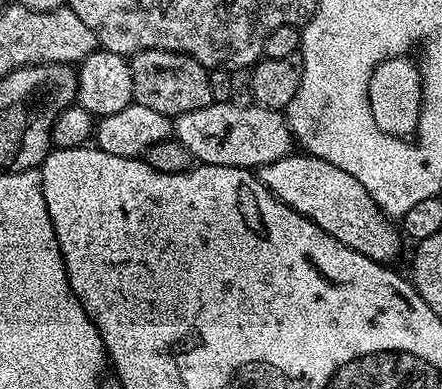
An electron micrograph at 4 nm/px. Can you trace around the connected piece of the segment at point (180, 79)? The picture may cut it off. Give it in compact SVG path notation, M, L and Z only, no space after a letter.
M140 50L131 55L128 67L132 101L142 104L142 108L162 112L167 118L175 120L179 114L206 108L213 102L208 79L209 67L198 64L198 60L190 56L169 50Z

